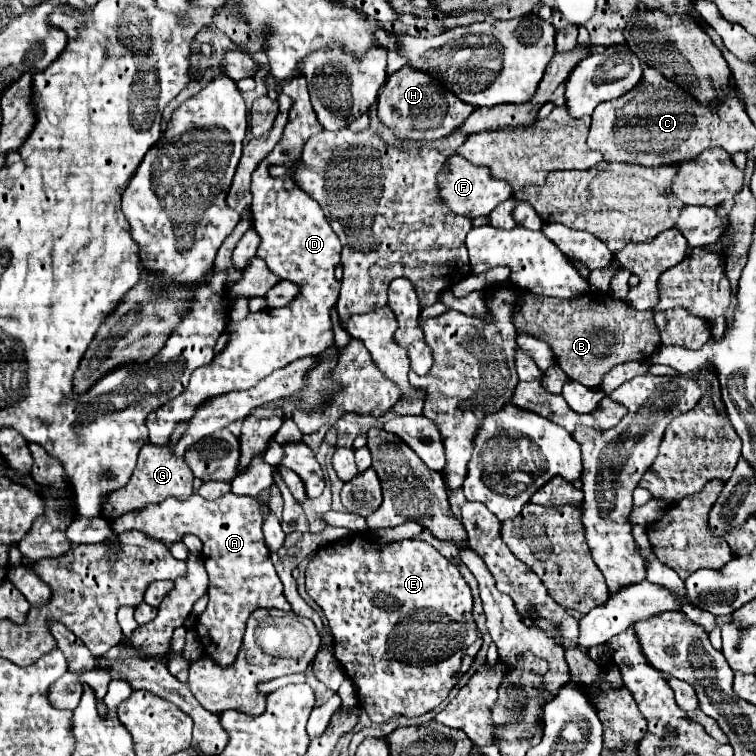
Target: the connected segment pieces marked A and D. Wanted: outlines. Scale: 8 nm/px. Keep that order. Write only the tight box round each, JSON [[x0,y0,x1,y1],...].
[[112,493,290,667],[148,76,340,445]]

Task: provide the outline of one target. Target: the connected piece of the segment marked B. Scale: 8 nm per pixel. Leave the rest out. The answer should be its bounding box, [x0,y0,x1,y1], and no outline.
[512,291,660,389]

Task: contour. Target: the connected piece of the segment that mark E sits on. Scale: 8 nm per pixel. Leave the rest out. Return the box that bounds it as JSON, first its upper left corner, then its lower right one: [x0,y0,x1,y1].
[306,533,482,723]

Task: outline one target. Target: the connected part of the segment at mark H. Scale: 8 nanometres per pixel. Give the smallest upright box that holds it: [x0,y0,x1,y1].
[378,65,472,141]

